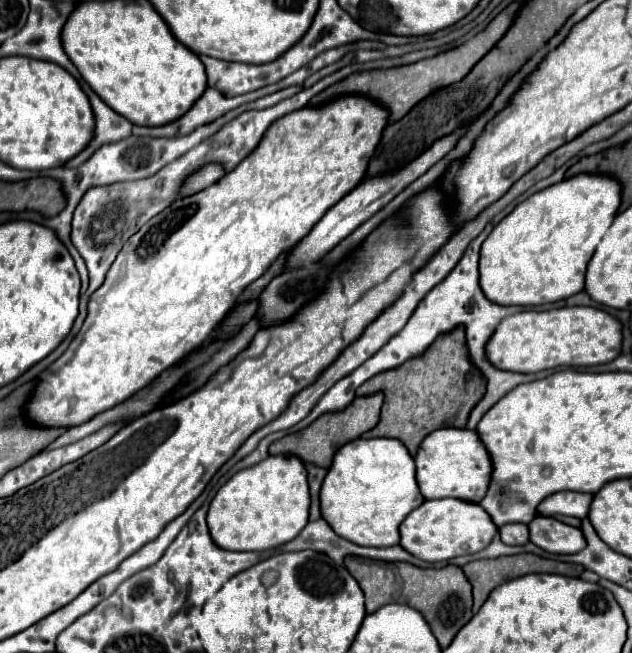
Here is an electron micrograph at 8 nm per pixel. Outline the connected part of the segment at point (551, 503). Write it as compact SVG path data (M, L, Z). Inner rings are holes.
M562 490L554 492L548 498L544 498L538 504L538 514L542 516L554 516L554 514L566 514L566 516L576 516L576 518L586 518L588 510L592 504L592 494L586 492L572 492L572 490Z

